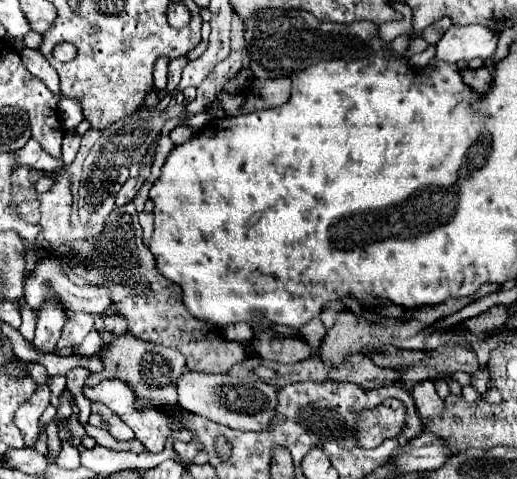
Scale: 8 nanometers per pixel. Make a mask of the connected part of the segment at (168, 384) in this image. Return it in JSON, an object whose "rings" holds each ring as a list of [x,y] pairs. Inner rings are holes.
{"rings":[[[121,334],[117,336],[117,340],[109,342],[101,350],[101,358],[103,358],[103,370],[91,372],[91,376],[87,378],[87,386],[95,386],[105,378],[121,378],[121,380],[127,380],[127,384],[131,384],[131,390],[135,392],[137,398],[145,398],[155,404],[177,404],[175,380],[179,380],[183,370],[187,370],[181,352],[153,344],[153,342],[139,340],[131,334]]]}

